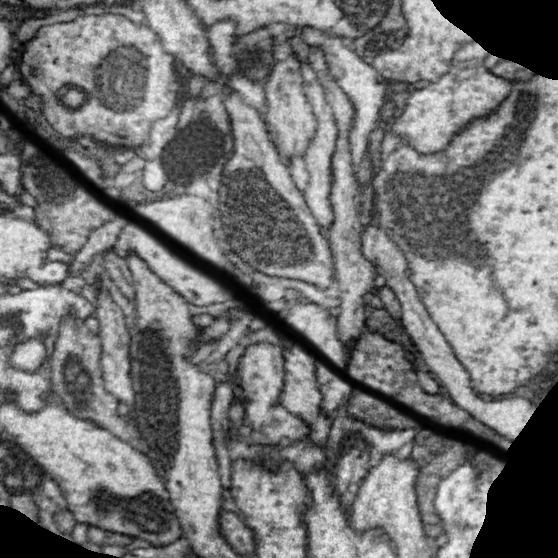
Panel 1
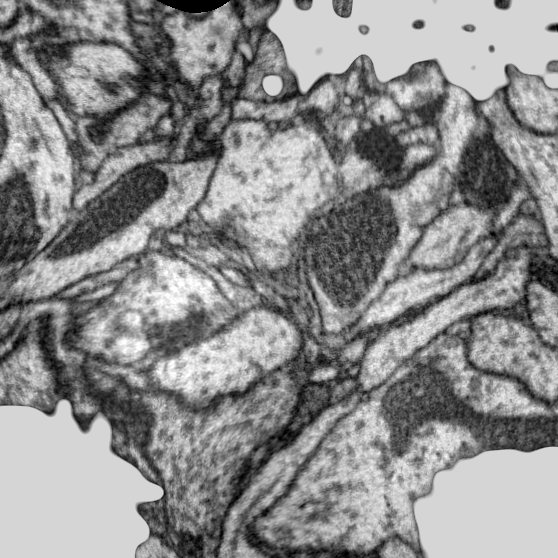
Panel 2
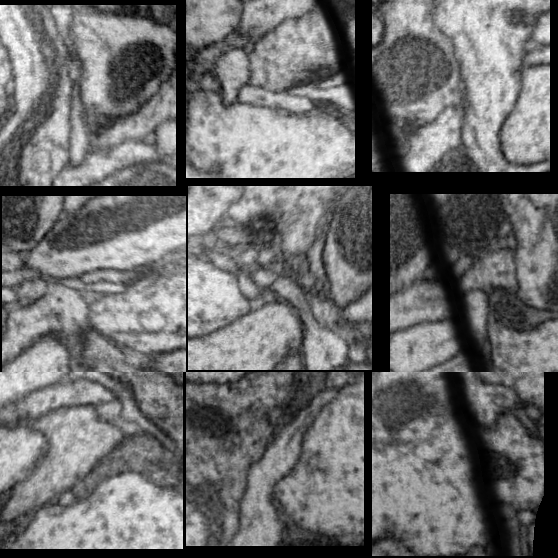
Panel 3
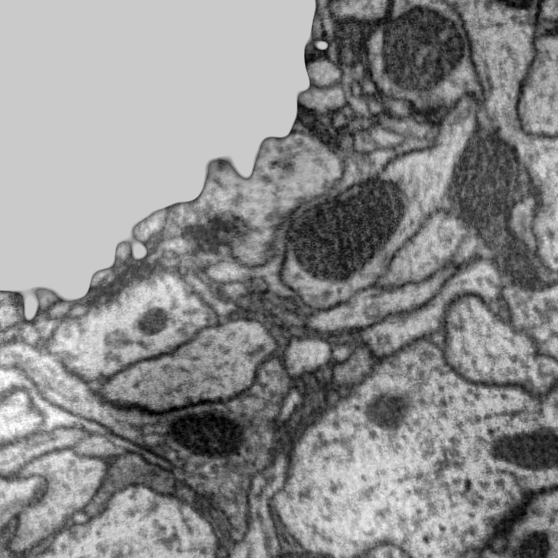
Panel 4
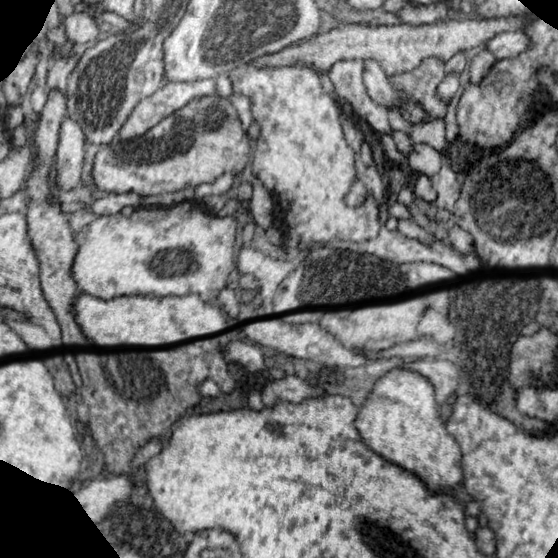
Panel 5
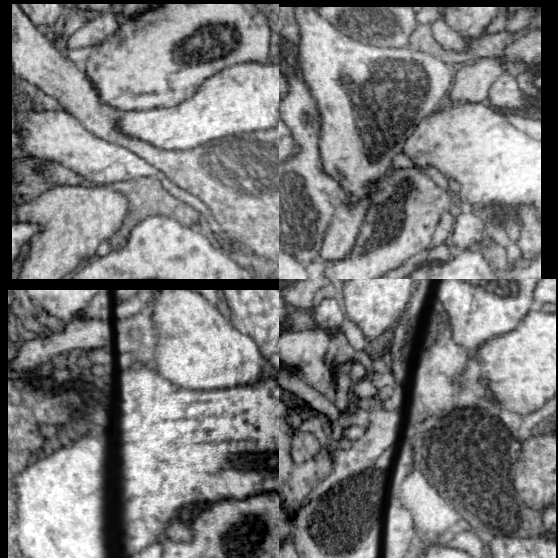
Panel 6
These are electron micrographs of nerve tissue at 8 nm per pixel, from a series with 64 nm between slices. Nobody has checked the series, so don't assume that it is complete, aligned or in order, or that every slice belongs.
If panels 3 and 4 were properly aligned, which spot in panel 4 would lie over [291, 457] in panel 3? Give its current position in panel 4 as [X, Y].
[286, 471]

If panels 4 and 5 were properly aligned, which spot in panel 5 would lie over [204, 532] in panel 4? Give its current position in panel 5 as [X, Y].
[70, 456]

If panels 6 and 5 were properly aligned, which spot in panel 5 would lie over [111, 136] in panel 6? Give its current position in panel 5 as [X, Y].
[51, 305]

